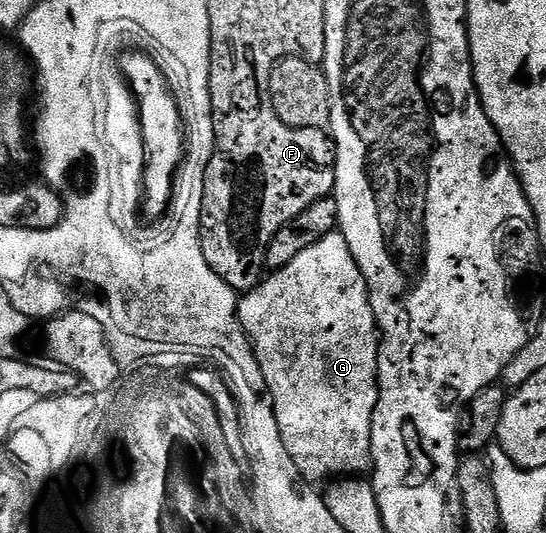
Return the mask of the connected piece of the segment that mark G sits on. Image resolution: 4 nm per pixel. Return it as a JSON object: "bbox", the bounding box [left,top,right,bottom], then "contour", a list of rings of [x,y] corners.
{"bbox":[238,231,378,483],"contour":[[[341,231],[328,233],[320,238],[306,251],[300,251],[292,263],[269,274],[270,278],[259,280],[254,289],[243,292],[238,303],[238,322],[254,348],[254,358],[260,363],[262,378],[266,384],[266,392],[274,408],[274,418],[280,427],[280,439],[284,447],[288,447],[288,455],[292,455],[292,463],[296,463],[299,477],[310,483],[325,482],[339,475],[362,475],[371,468],[370,440],[372,439],[372,419],[374,408],[378,402],[378,324],[370,306],[370,296],[364,275],[352,255],[348,251],[348,243]]]}

